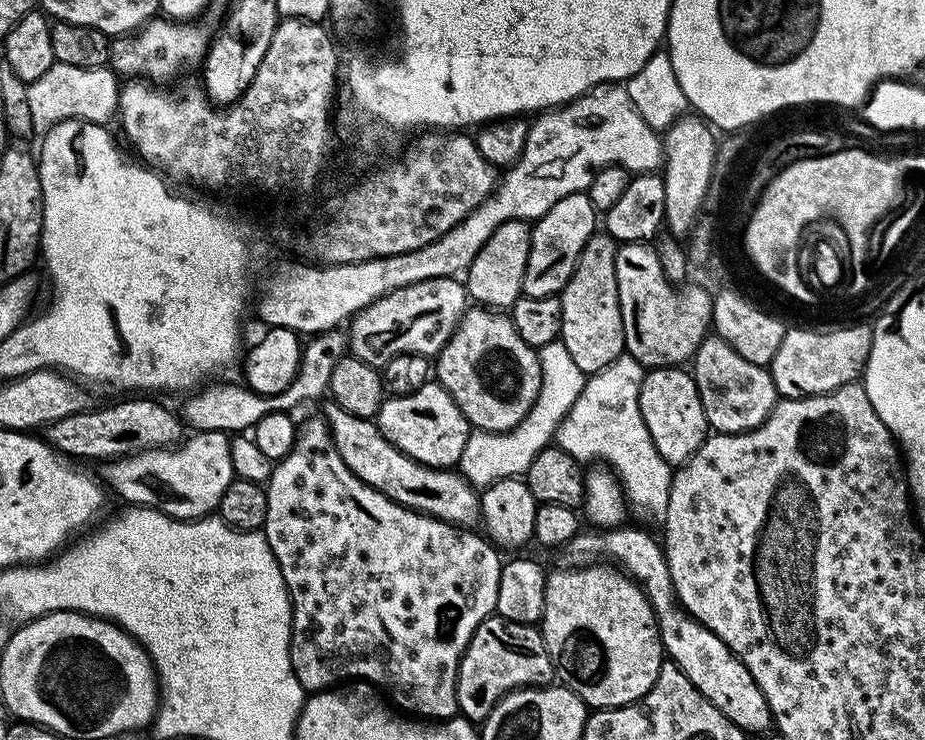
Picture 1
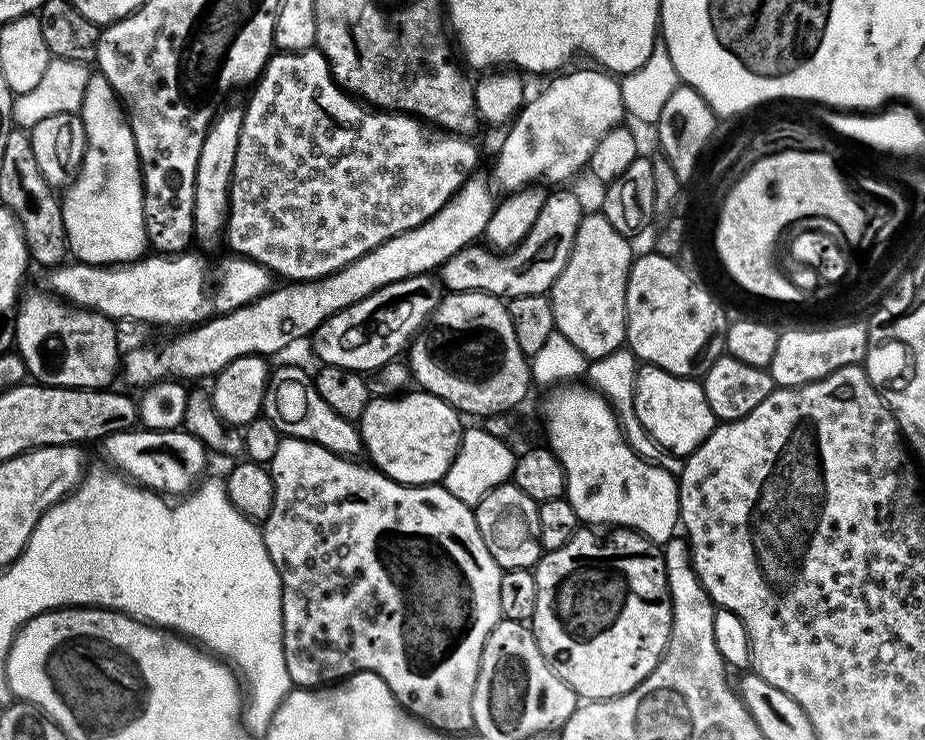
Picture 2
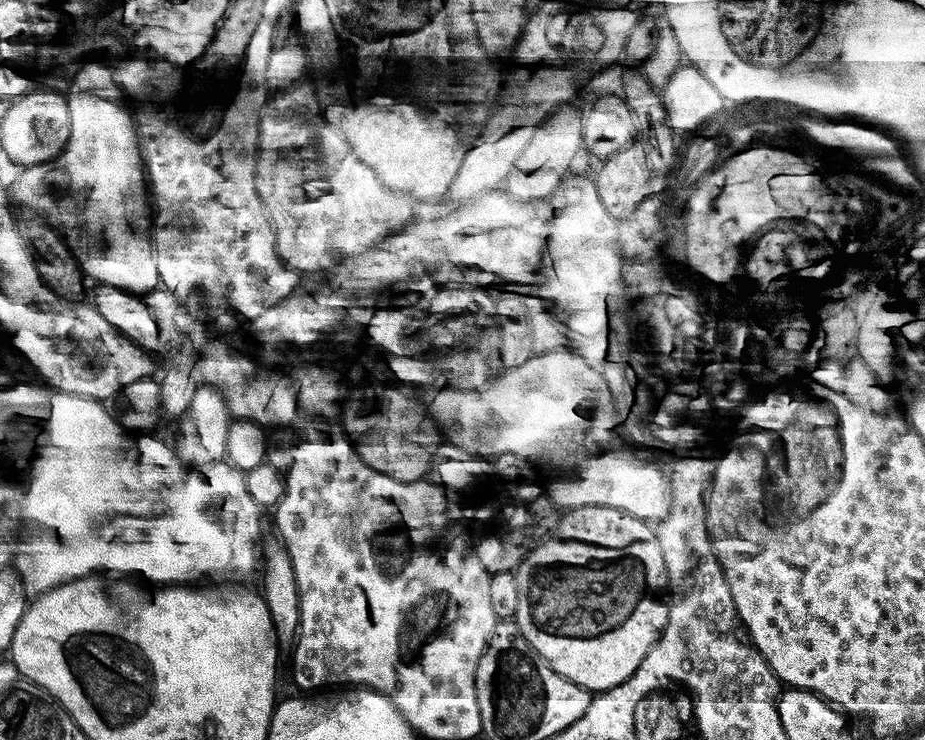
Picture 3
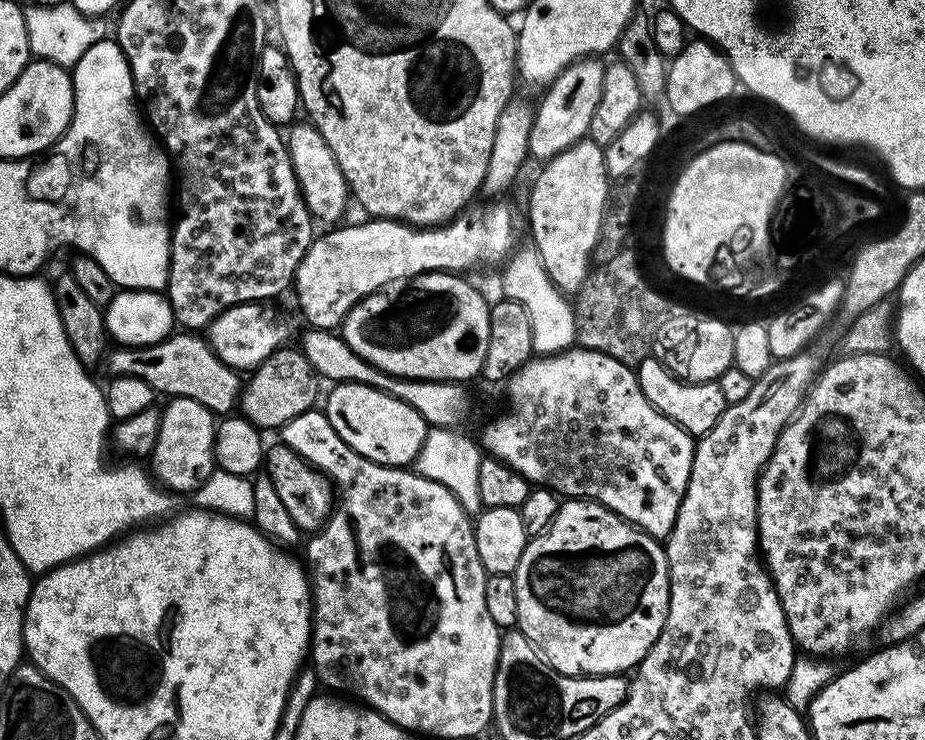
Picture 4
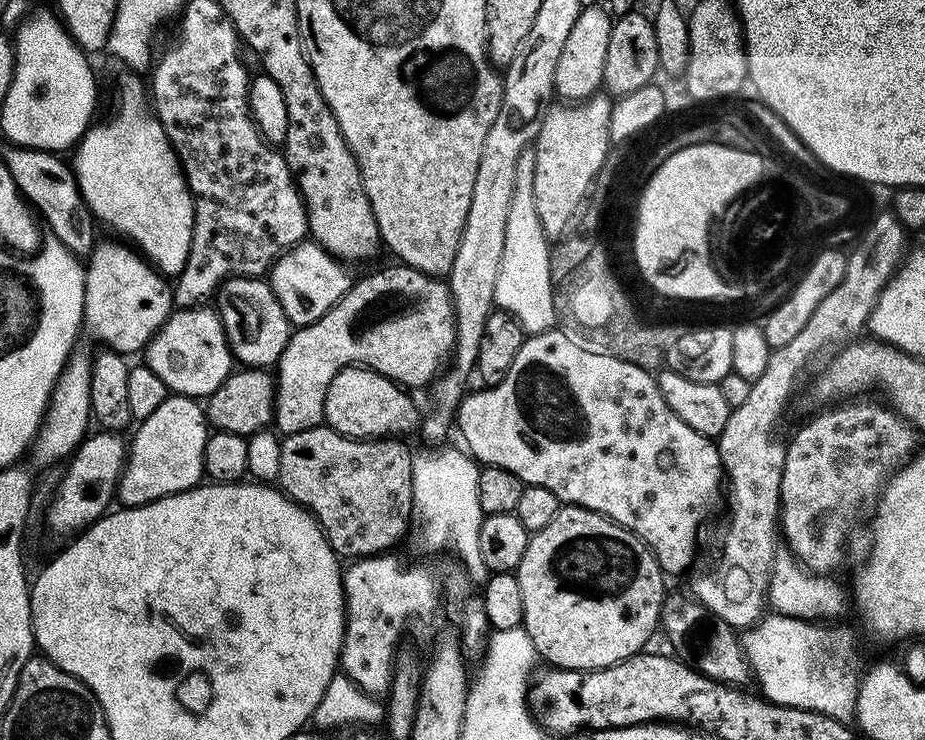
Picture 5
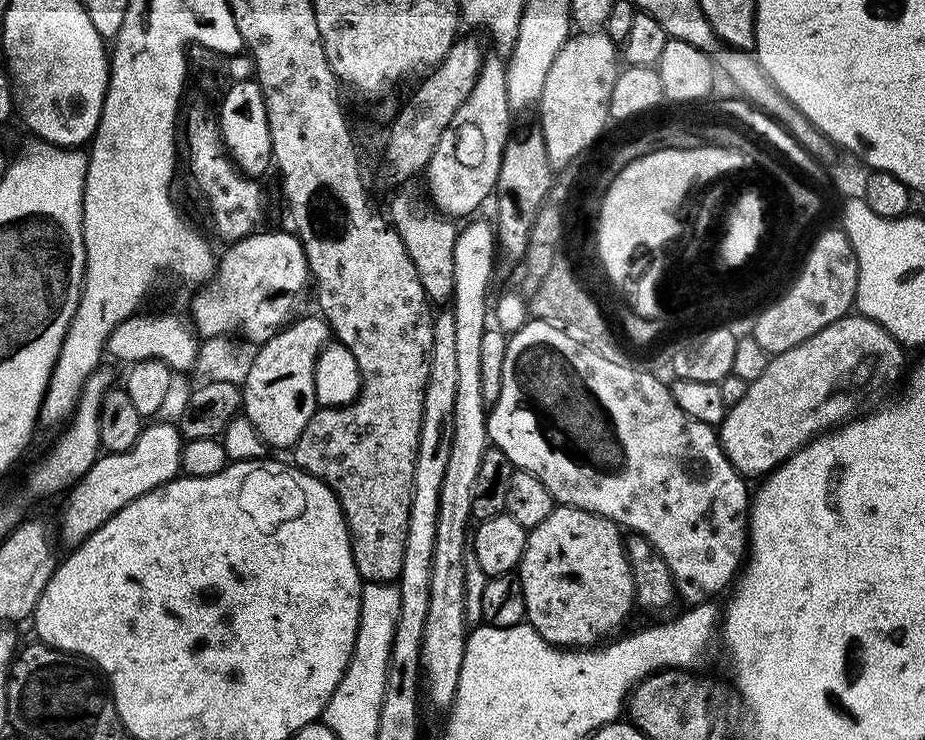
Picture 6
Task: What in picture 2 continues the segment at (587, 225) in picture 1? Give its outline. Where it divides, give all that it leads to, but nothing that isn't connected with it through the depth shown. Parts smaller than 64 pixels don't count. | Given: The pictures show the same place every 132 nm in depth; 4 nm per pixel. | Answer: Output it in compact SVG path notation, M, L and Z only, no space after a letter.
M556 192L545 199L542 206L542 214L538 214L538 222L522 238L522 242L517 244L507 254L501 254L491 247L469 246L463 248L458 254L454 254L445 264L438 269L438 279L448 292L488 292L492 296L501 298L524 296L524 295L545 295L551 293L554 282L558 274L566 266L570 258L570 250L574 246L574 238L578 234L578 226L582 218L586 215L586 208L580 205L580 200L572 192Z

